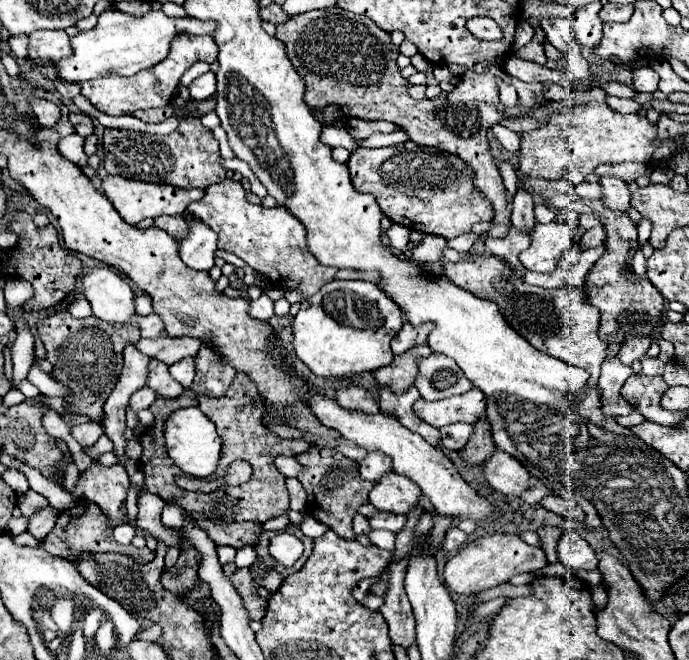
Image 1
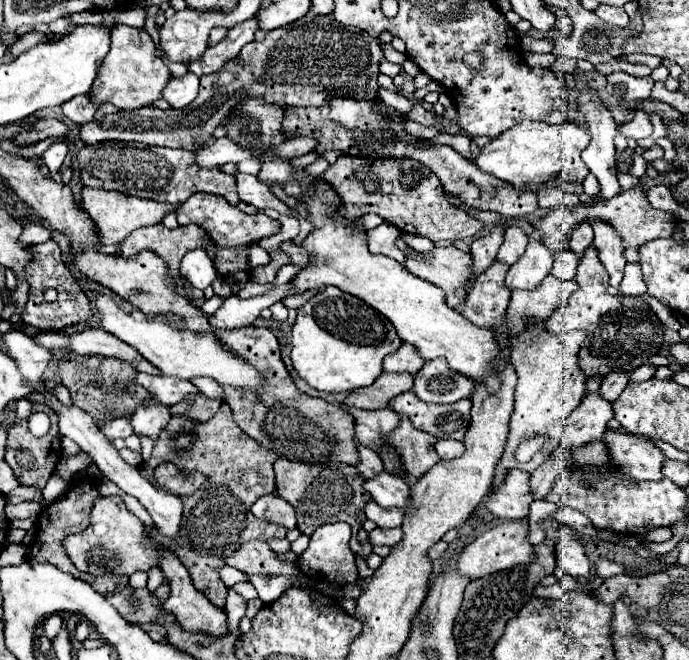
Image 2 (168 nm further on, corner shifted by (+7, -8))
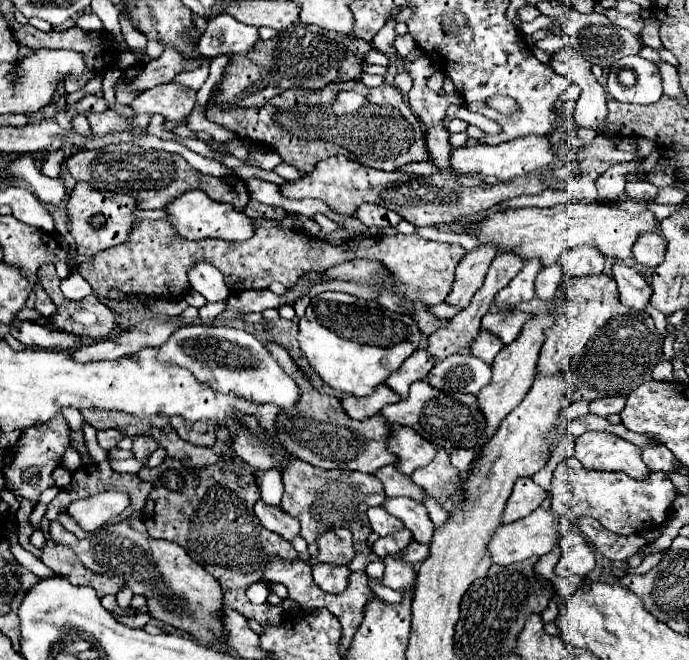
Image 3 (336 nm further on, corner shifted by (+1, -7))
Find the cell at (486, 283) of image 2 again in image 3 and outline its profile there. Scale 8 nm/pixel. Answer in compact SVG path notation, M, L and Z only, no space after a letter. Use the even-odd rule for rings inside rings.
M479 331L477 339L471 345L471 353L475 357L483 359L487 365L493 363L493 357L495 357L495 353L499 353L499 349L503 349L503 343L495 335L491 335L491 333L487 335L485 331Z

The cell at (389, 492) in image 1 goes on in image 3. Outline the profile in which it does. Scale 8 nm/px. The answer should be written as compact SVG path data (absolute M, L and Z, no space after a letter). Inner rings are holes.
M369 507L367 509L367 519L369 519L371 531L375 531L379 537L391 535L391 533L403 529L403 521L393 517L391 513L387 513L383 507Z

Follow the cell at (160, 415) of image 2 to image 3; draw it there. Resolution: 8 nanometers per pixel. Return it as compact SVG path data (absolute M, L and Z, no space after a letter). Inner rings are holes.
M133 437L133 447L131 447L131 453L133 453L133 457L139 461L139 463L147 463L147 459L149 459L149 455L153 453L157 449L157 445L155 445L155 441L153 439L149 439L149 437Z

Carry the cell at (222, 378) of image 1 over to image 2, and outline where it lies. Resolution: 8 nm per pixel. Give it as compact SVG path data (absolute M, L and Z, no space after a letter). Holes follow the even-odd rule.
M193 394L185 396L179 404L171 406L171 414L185 414L193 420L209 420L221 406L219 398L207 398L205 394Z

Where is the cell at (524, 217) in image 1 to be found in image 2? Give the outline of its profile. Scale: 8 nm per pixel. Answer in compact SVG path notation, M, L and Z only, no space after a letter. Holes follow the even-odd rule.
M517 224L507 226L505 242L501 244L501 248L497 252L497 260L503 260L509 266L513 266L519 260L519 256L525 252L527 242L529 242L529 236Z

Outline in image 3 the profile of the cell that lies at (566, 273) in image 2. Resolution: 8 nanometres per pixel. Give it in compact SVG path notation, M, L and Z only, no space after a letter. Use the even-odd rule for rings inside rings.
M559 265L541 269L537 279L535 279L535 295L539 299L543 299L543 301L551 301L555 297L555 293L557 293L561 277L563 277L563 271L561 271Z

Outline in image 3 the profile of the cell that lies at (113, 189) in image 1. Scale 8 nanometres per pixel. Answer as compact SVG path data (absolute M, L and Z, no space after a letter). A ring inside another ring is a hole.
M79 181L67 201L67 219L69 219L69 233L75 239L75 247L79 255L93 257L103 249L115 247L127 239L127 233L131 231L133 223L133 211L139 207L135 205L135 199L131 195L123 193L111 193L111 191L99 191L95 187L89 187L89 183Z

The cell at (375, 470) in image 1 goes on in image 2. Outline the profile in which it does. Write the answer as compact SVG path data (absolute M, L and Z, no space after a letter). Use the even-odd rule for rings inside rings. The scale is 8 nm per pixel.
M381 472L375 478L365 480L365 490L383 508L389 508L389 506L407 508L409 504L409 486L401 476Z

